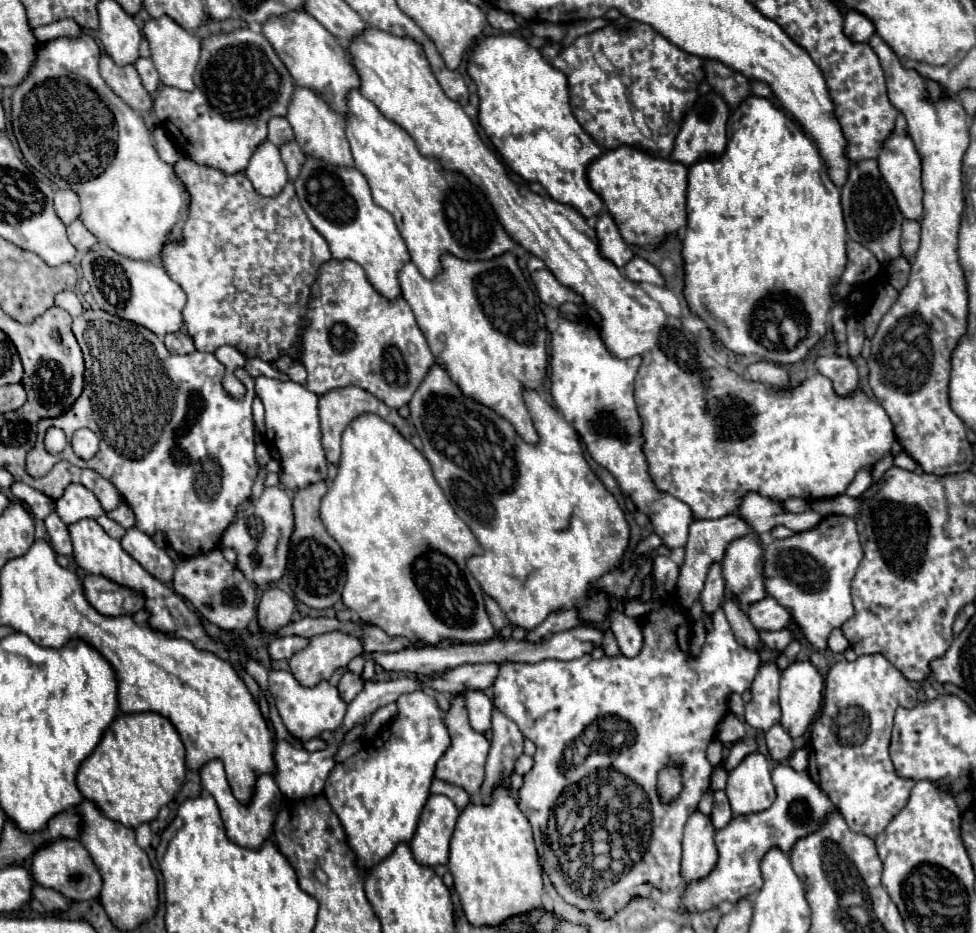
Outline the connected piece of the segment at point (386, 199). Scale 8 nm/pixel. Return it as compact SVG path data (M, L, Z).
M355 88L349 90L347 94L345 134L351 144L355 168L367 178L375 204L385 208L395 218L395 224L407 244L411 262L419 268L419 272L425 278L435 278L435 274L441 270L439 258L445 252L463 260L489 260L493 256L513 250L515 242L497 220L497 214L491 208L485 194L475 184L471 184L461 172L445 170L435 158L421 156L413 138L399 124L387 120L377 110L377 106L367 98L363 98L361 92Z

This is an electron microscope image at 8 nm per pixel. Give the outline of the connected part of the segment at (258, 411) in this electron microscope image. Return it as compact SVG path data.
M255 398L253 402L253 418L255 418L255 428L259 434L265 432L265 424L263 424L263 404L259 398Z

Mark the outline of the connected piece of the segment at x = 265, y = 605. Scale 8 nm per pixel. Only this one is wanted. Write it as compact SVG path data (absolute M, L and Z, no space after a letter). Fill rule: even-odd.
M269 586L263 592L263 596L259 600L259 608L257 608L259 628L275 632L291 622L293 612L295 612L293 598L287 592L283 592L281 588Z

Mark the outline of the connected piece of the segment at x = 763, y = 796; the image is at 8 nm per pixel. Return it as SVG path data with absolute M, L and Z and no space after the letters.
M749 754L727 778L727 798L733 814L755 814L767 810L775 800L771 768L763 754Z

